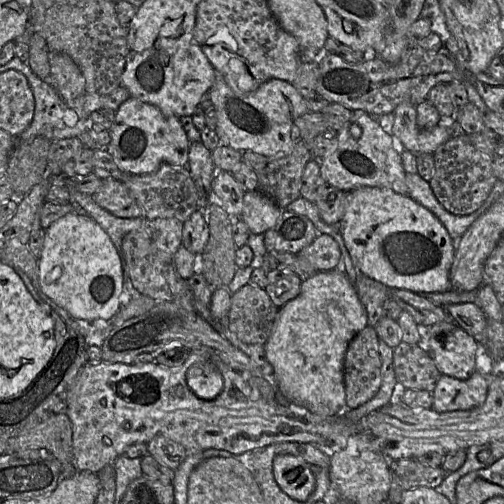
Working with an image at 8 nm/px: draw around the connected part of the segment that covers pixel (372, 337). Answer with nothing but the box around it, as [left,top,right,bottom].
[344,326,381,409]

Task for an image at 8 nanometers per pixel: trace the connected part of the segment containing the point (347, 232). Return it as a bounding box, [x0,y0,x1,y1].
[339,187,456,294]

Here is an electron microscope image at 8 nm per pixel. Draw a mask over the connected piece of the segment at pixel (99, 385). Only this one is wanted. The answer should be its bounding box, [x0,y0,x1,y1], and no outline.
[67,351,295,473]

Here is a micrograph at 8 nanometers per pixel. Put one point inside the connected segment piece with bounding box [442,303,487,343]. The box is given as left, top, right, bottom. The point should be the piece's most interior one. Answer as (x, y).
(469, 316)

